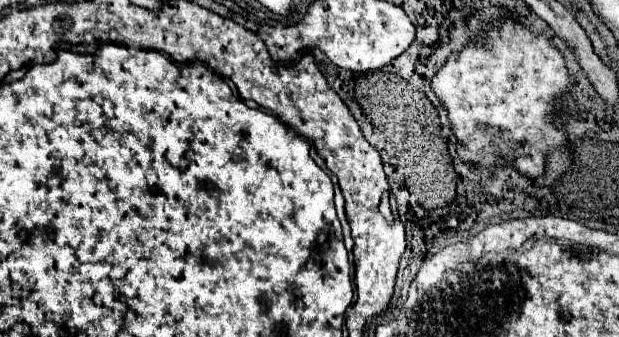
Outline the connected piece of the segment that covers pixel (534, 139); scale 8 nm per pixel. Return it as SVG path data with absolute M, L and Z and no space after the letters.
M505 20L499 26L487 26L485 38L477 38L477 42L469 42L469 46L461 52L451 54L445 66L431 80L433 92L449 112L453 134L459 140L457 152L461 160L483 168L505 164L525 176L541 176L545 172L545 158L549 150L563 148L565 134L553 126L553 120L547 114L553 100L561 92L567 92L571 84L573 80L559 50L553 48L545 36L535 36L515 20Z

